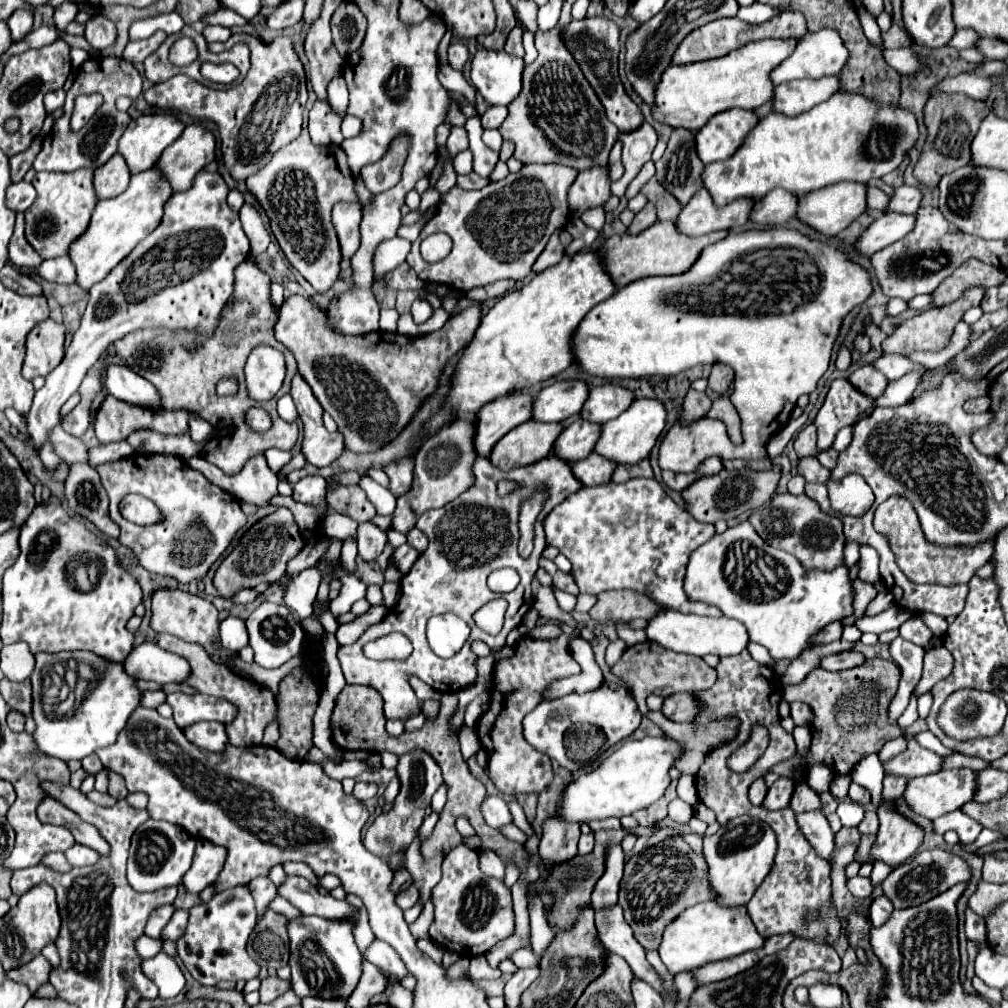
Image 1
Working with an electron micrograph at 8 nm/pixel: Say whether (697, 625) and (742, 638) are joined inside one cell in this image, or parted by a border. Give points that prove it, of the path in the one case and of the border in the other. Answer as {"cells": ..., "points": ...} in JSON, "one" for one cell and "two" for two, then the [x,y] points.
{"cells":"one","points":[[719,639]]}

